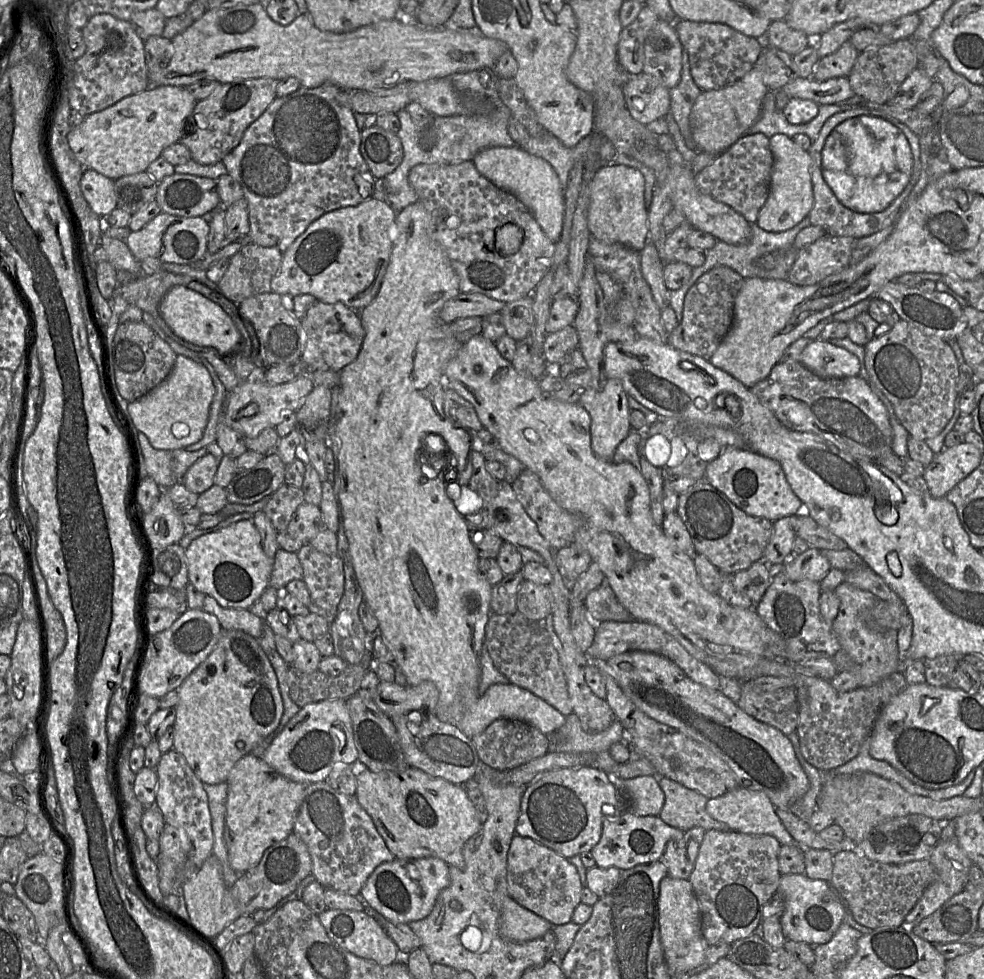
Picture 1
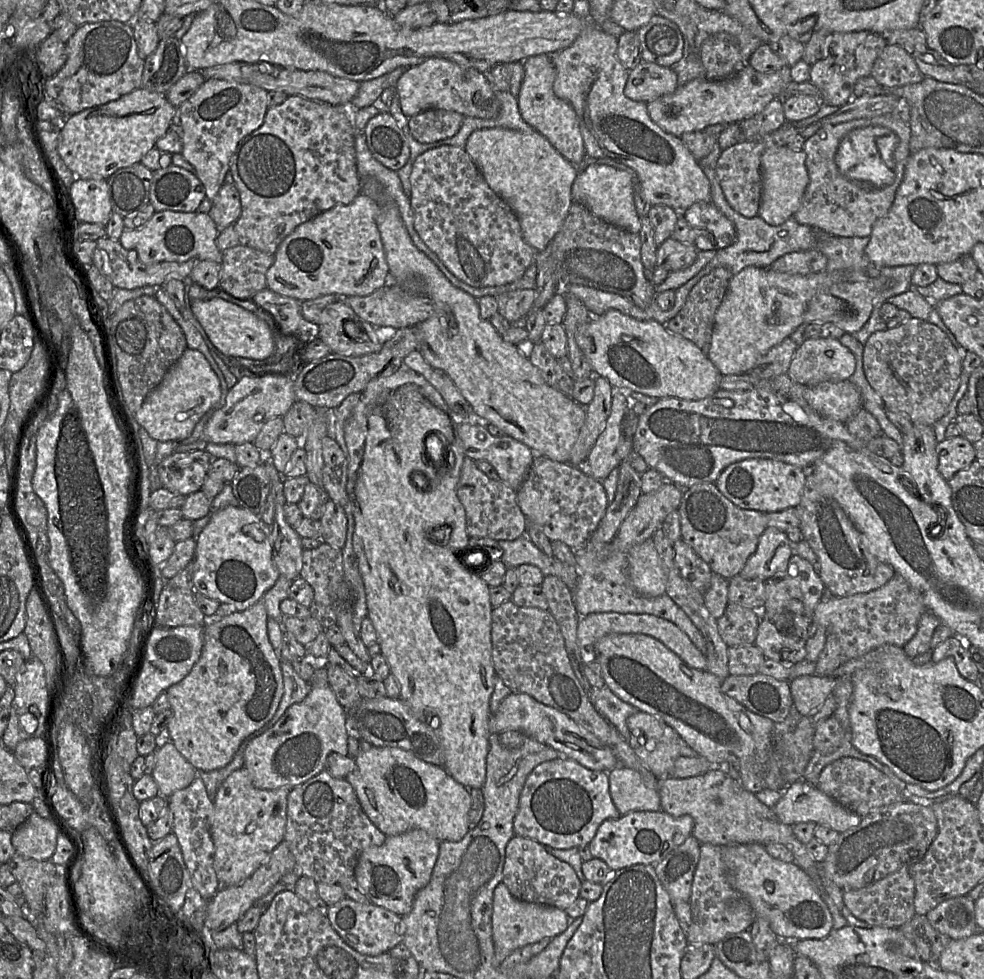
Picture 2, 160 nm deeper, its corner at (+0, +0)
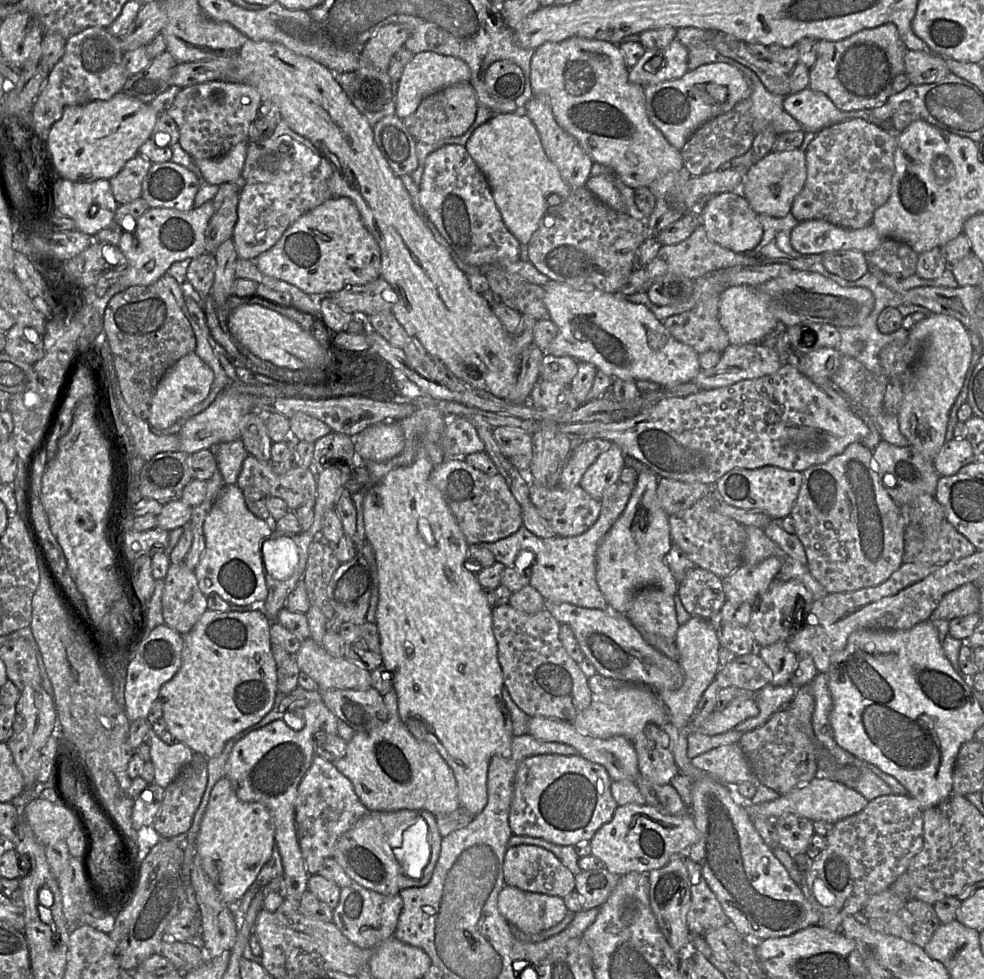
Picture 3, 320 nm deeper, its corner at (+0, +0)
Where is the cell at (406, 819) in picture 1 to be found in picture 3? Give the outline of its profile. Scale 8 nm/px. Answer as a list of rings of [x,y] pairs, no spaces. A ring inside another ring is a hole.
[[[391,688],[384,695],[388,711],[385,723],[369,732],[357,732],[347,742],[346,754],[335,763],[336,769],[347,777],[354,791],[368,811],[393,812],[398,810],[428,811],[435,815],[444,815],[460,807],[458,788],[453,771],[439,754],[435,746],[417,740],[402,721],[398,709],[396,691]]]

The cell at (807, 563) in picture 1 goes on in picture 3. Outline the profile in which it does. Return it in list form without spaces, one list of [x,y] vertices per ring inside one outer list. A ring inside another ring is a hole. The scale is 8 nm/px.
[[[776,578],[768,590],[753,604],[750,621],[747,625],[757,648],[787,642],[789,636],[793,636],[804,626],[814,601],[812,593],[800,581]]]

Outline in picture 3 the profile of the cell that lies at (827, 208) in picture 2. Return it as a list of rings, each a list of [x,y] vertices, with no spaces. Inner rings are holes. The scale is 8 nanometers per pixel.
[[[862,118],[840,121],[817,132],[805,151],[807,177],[790,213],[798,222],[817,219],[850,229],[870,224],[875,210],[890,196],[896,136]]]

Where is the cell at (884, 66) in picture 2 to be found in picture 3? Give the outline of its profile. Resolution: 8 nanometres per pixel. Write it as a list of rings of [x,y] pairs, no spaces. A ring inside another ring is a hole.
[[[908,50],[904,55],[904,73],[912,85],[931,84],[950,73],[945,59],[935,53]]]

